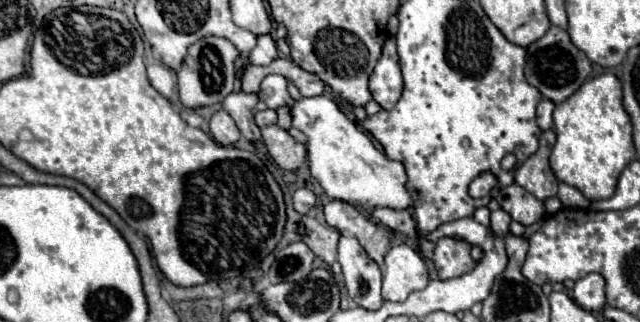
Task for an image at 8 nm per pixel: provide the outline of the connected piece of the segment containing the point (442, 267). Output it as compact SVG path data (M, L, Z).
M443 238L435 244L433 262L441 280L461 276L475 266L475 260L471 260L471 246L455 238Z

